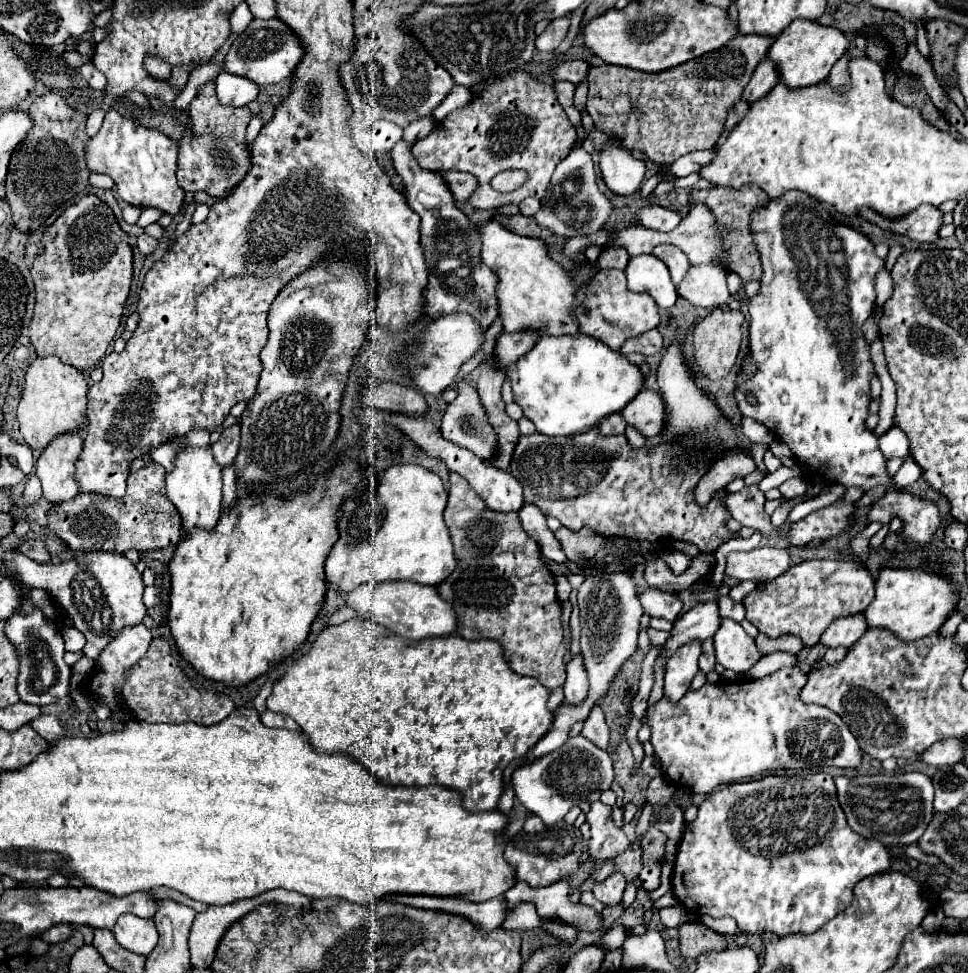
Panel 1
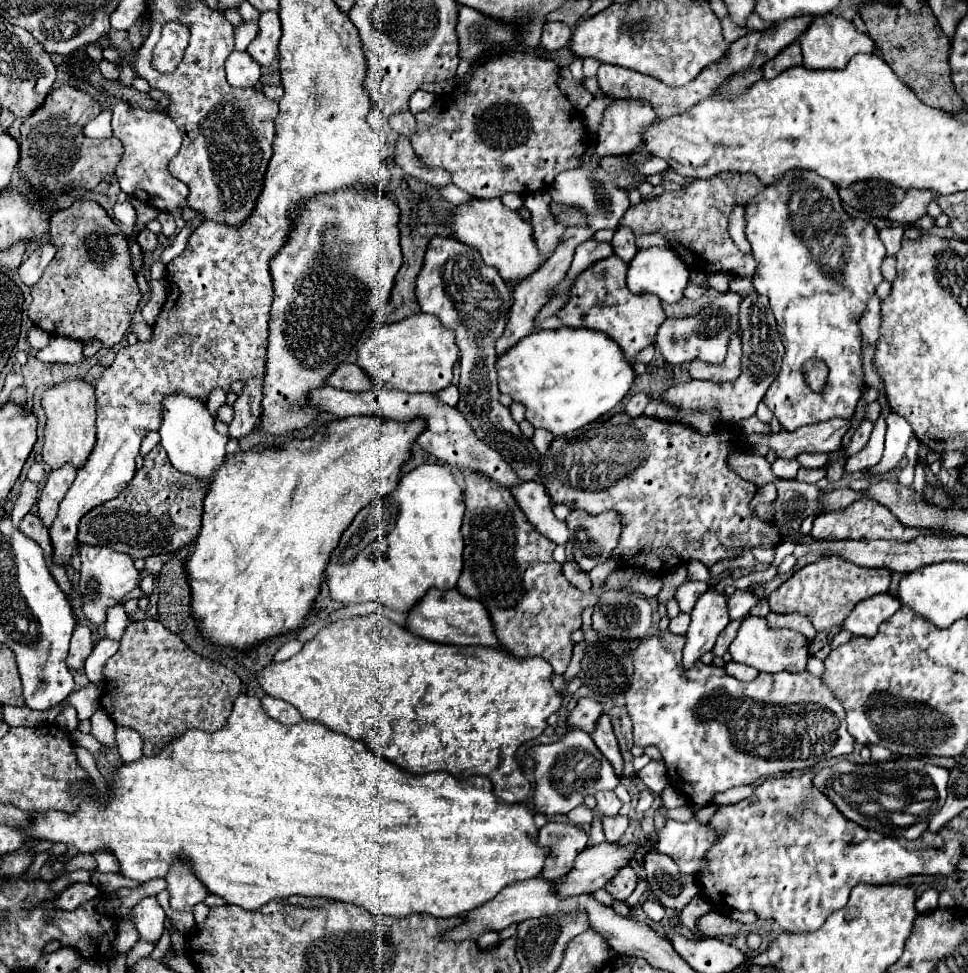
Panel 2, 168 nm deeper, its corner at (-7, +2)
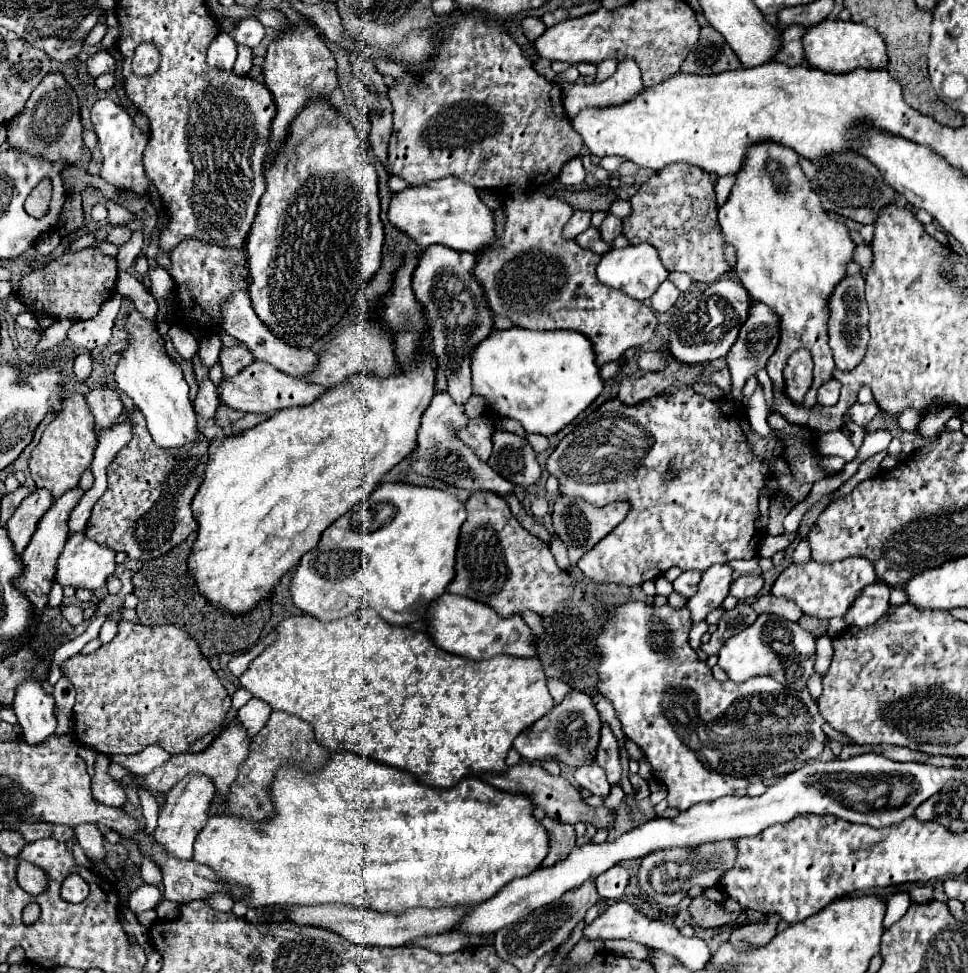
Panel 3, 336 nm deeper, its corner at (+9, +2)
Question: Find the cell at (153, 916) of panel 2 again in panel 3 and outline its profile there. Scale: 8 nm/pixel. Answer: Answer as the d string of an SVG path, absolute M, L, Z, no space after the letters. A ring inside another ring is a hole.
M142 885L142 887L138 887L136 891L130 893L130 897L128 897L128 909L130 909L134 915L140 915L140 913L144 913L144 911L154 909L160 901L162 901L162 893L160 893L158 887Z

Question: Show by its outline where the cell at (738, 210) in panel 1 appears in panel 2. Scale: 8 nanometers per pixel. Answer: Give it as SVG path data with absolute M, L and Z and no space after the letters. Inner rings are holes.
M720 173L712 179L694 179L678 191L664 191L662 195L654 195L636 207L630 207L620 225L628 225L636 237L660 233L670 249L676 251L692 271L724 271L738 277L752 277L756 261L736 249L728 235L728 215L736 203L748 203L756 193L760 193L760 189L764 189L764 185L750 173Z

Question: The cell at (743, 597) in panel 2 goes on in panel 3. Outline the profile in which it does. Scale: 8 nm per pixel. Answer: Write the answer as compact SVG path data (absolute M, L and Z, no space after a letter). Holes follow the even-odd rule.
M744 575L744 577L738 577L732 585L730 585L730 595L744 601L752 595L756 595L762 587L762 577L760 575Z

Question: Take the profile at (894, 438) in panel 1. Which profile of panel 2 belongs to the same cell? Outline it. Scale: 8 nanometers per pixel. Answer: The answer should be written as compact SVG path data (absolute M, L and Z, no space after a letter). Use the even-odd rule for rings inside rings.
M890 411L886 417L886 449L884 449L882 461L876 467L868 469L866 475L886 473L892 467L896 467L902 461L902 457L906 453L906 445L912 435L914 435L914 431L912 431L910 423L904 417Z

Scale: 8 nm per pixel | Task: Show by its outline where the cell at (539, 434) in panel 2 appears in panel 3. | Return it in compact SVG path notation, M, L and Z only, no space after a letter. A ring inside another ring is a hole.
M530 433L530 435L526 435L526 439L530 441L530 445L532 445L532 449L534 449L536 453L544 453L544 451L548 449L548 437L544 437L544 435Z

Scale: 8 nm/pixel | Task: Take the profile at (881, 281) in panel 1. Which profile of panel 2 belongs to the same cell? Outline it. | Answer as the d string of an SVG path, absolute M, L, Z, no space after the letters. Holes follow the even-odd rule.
M886 255L884 261L882 261L882 275L886 281L892 281L896 277L896 259Z

